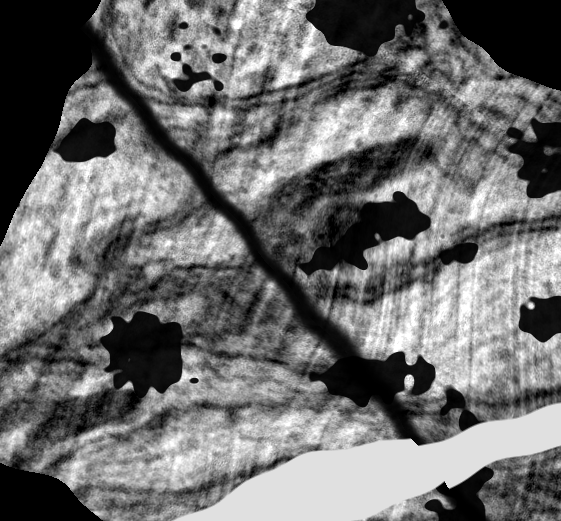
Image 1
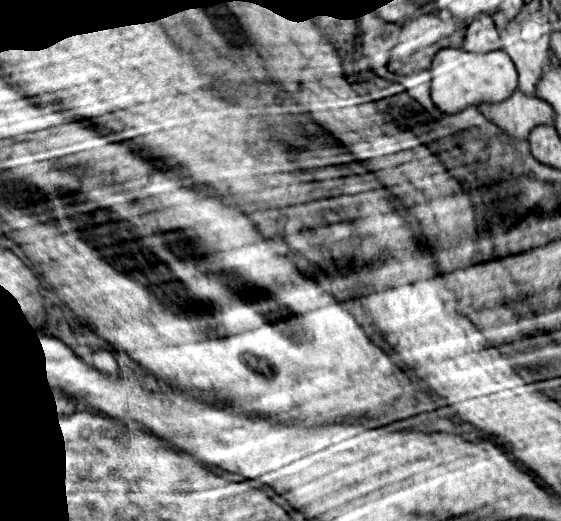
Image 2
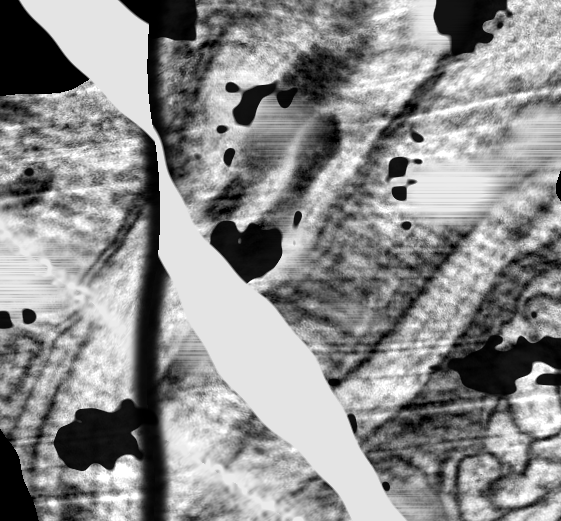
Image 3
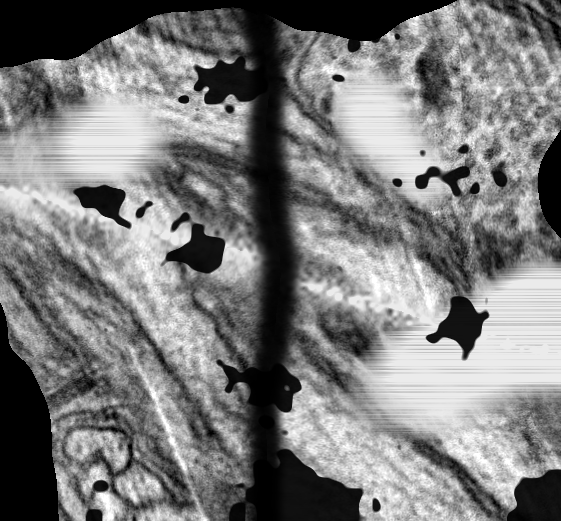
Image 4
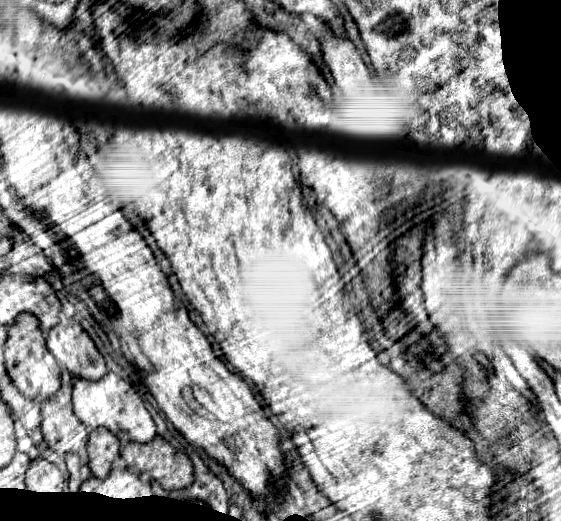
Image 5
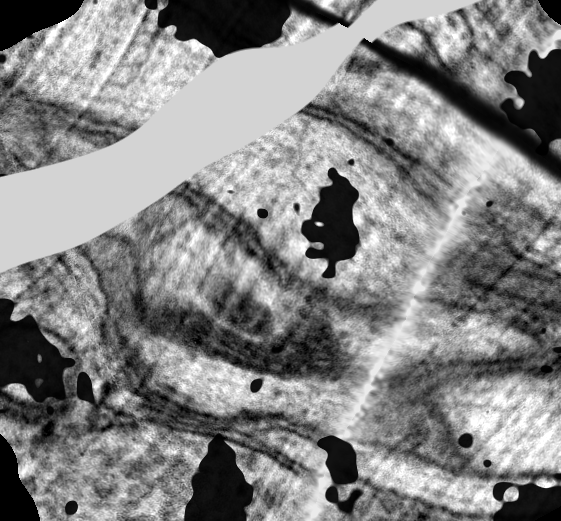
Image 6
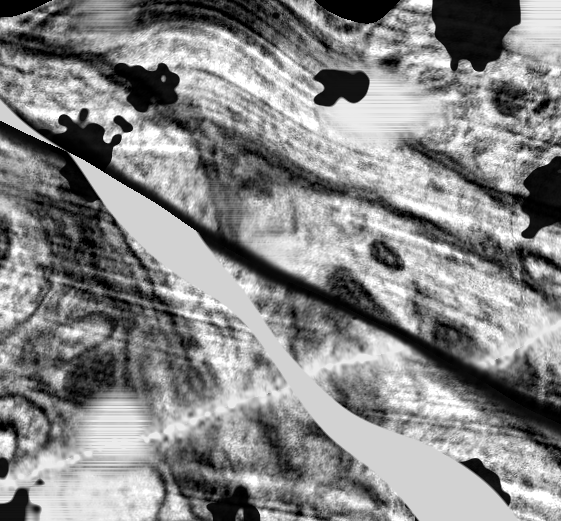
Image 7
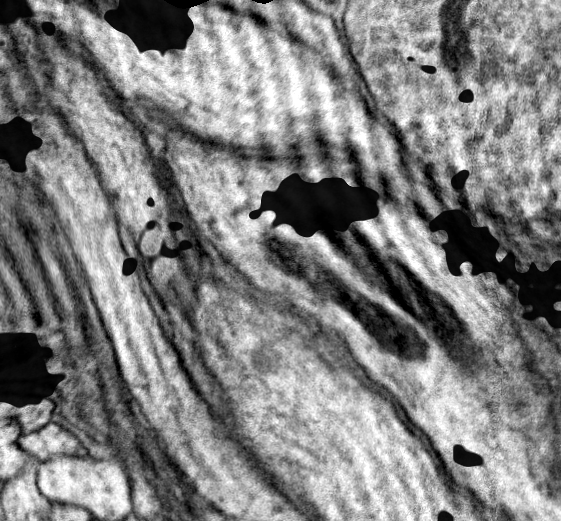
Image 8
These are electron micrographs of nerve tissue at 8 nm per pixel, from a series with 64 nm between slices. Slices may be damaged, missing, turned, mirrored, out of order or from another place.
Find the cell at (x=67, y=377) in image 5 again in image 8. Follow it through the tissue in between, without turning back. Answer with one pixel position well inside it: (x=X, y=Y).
(x=24, y=508)

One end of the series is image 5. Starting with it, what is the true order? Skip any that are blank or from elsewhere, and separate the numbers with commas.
5, 6, 1, 4, 8, 3, 2, 7

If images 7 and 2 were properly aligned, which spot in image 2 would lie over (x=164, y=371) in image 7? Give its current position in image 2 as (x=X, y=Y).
(x=438, y=210)

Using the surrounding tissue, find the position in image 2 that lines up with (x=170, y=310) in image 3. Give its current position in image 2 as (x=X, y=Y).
(x=342, y=358)

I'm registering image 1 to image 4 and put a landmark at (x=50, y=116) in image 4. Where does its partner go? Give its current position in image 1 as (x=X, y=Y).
(x=25, y=365)

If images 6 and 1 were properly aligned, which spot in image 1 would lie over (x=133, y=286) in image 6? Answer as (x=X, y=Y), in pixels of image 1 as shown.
(x=438, y=160)

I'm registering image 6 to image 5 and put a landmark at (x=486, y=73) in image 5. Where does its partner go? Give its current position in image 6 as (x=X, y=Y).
(x=158, y=512)

